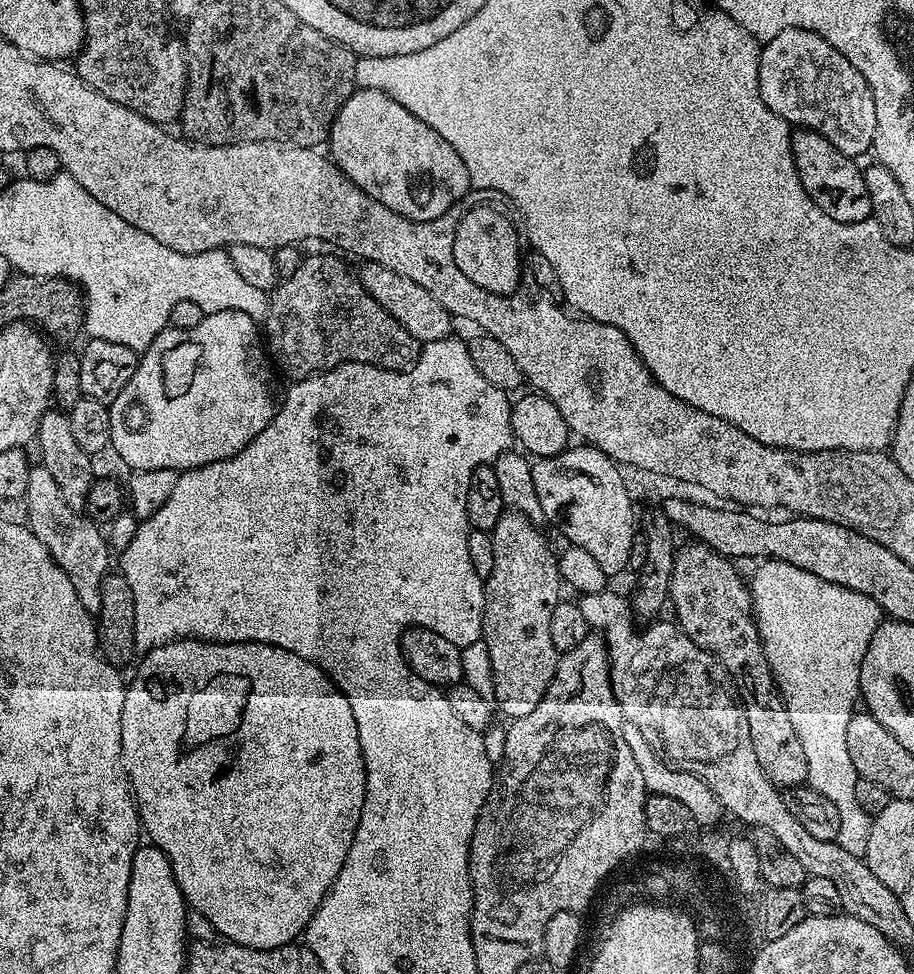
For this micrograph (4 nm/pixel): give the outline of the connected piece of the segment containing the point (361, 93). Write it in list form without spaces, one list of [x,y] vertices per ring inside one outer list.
[[[359,88],[352,93],[350,98],[338,110],[338,114],[332,123],[330,137],[330,159],[354,182],[354,186],[361,188],[370,198],[382,202],[382,206],[390,206],[394,214],[402,214],[411,217],[412,207],[416,204],[415,219],[428,220],[438,218],[454,206],[458,199],[456,193],[456,170],[463,169],[464,163],[445,138],[442,138],[426,122],[414,118],[410,110],[399,105],[394,98],[388,96],[382,90]]]

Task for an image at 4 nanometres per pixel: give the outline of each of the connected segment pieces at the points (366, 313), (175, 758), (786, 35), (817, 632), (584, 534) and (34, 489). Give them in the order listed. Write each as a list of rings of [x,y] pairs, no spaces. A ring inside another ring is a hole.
[[[308,256],[300,261],[298,270],[294,274],[283,277],[270,293],[268,302],[268,315],[262,321],[262,332],[266,337],[266,349],[268,355],[274,361],[275,367],[286,375],[292,376],[293,381],[302,380],[306,376],[314,376],[317,372],[325,372],[331,368],[337,368],[339,364],[374,364],[378,368],[385,368],[391,372],[402,372],[408,366],[408,339],[411,335],[391,316],[376,300],[363,288],[355,271],[348,272],[348,268],[336,256]]]
[[[177,638],[143,653],[141,660],[144,661],[141,662],[136,677],[127,681],[124,693],[122,754],[143,835],[168,855],[174,878],[189,909],[210,918],[210,926],[214,926],[216,933],[225,941],[254,950],[270,950],[293,943],[299,937],[296,935],[299,932],[301,935],[307,929],[316,907],[332,889],[332,883],[342,870],[342,862],[346,862],[346,854],[350,854],[350,846],[358,830],[358,818],[362,818],[366,798],[366,770],[362,746],[358,742],[358,722],[354,722],[354,710],[350,702],[316,664],[273,644],[218,644],[211,640]],[[250,698],[254,698],[254,718],[252,722],[244,722],[250,720]],[[224,734],[236,736],[236,742],[230,750],[238,750],[240,744],[240,756],[224,754]],[[286,758],[290,758],[292,763],[292,848],[268,848],[268,840],[252,840],[252,812],[228,812],[228,808],[284,808],[284,796],[288,796],[288,792],[284,792],[284,784],[288,784],[288,780],[284,780]]]
[[[801,28],[782,30],[773,40],[761,47],[759,58],[759,90],[764,104],[793,127],[815,130],[827,138],[832,146],[847,157],[859,159],[860,155],[871,151],[877,128],[873,92],[866,78],[863,78],[850,60],[838,51],[826,38]]]
[[[814,574],[814,578],[810,578],[810,594],[778,594],[778,602],[762,602],[754,615],[766,658],[775,661],[776,655],[780,655],[784,660],[796,660],[788,668],[792,684],[781,683],[779,689],[790,714],[790,722],[794,722],[794,731],[802,742],[802,750],[806,750],[807,783],[818,790],[822,798],[834,802],[838,810],[836,843],[842,846],[842,850],[850,850],[850,854],[864,857],[866,842],[870,842],[873,817],[858,806],[858,777],[850,762],[850,753],[846,750],[846,728],[860,700],[860,667],[862,658],[866,658],[866,646],[870,646],[874,630],[878,630],[882,623],[878,602],[874,602],[874,598],[866,598],[866,594],[858,594],[858,590],[838,586],[834,582],[822,582],[822,578]]]
[[[543,458],[532,464],[532,473],[545,521],[552,523],[569,545],[586,550],[608,578],[622,571],[632,556],[631,493],[590,492],[588,476],[574,476],[574,466],[558,466],[558,462],[545,462]]]
[[[33,466],[30,470],[22,507],[28,511],[26,527],[32,531],[34,538],[38,538],[38,542],[42,542],[42,546],[46,546],[52,561],[62,570],[62,574],[70,578],[84,609],[93,614],[99,613],[100,587],[104,577],[110,572],[110,549],[101,525],[88,519],[77,509],[66,506],[66,498],[62,498],[50,470],[42,466]]]

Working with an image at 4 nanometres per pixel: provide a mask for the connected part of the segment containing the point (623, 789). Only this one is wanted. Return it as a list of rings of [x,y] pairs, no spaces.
[[[590,634],[579,646],[574,646],[574,650],[563,653],[557,659],[556,673],[542,698],[542,702],[538,702],[538,706],[534,706],[534,710],[530,710],[530,714],[517,716],[507,725],[504,761],[498,766],[498,775],[495,777],[492,793],[488,795],[488,801],[485,802],[478,814],[478,822],[474,826],[474,838],[470,842],[470,858],[468,859],[472,878],[470,928],[506,928],[506,938],[532,940],[532,948],[544,948],[546,922],[550,922],[550,918],[554,918],[554,914],[559,912],[579,913],[580,908],[586,907],[591,902],[596,887],[601,883],[600,888],[625,861],[640,852],[639,848],[643,846],[644,842],[646,844],[648,828],[643,807],[646,806],[650,793],[643,782],[642,770],[635,762],[634,755],[631,754],[627,745],[623,733],[624,723],[623,710],[620,709],[614,698],[614,690],[610,682],[608,648],[604,644],[603,636]]]

